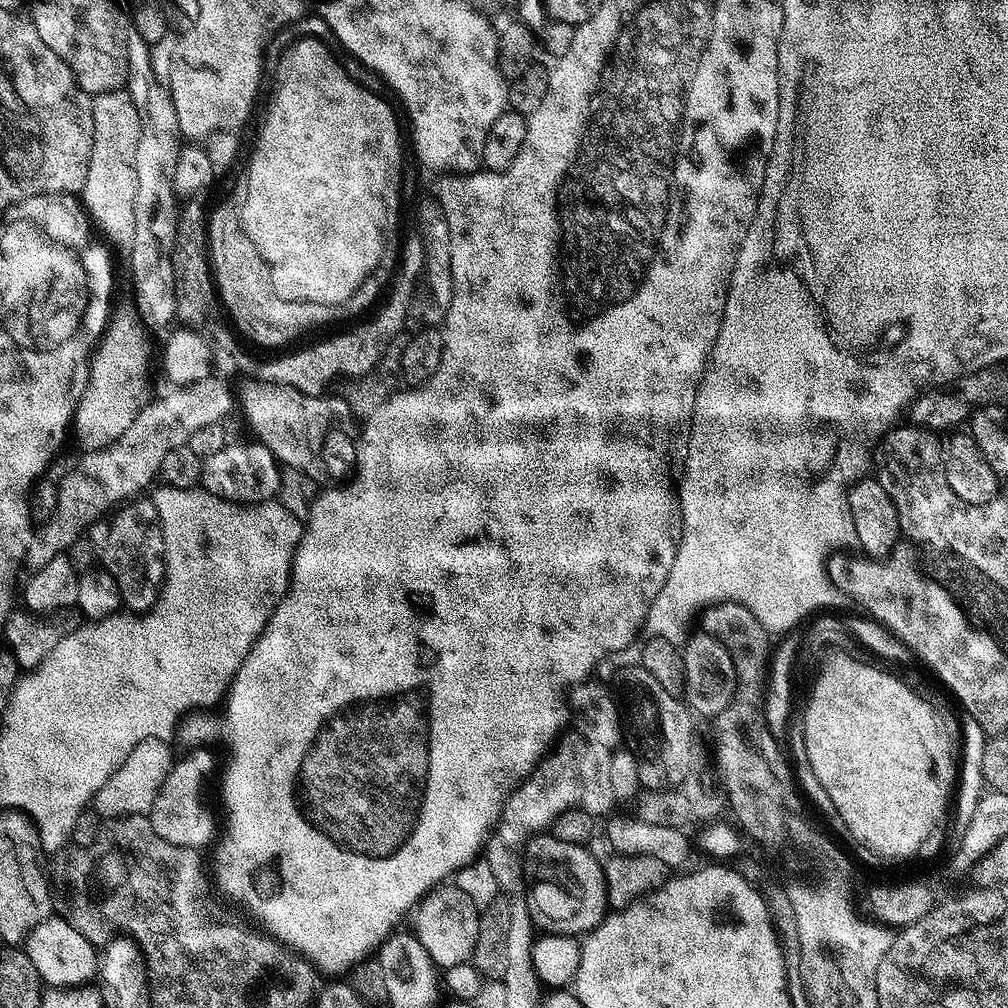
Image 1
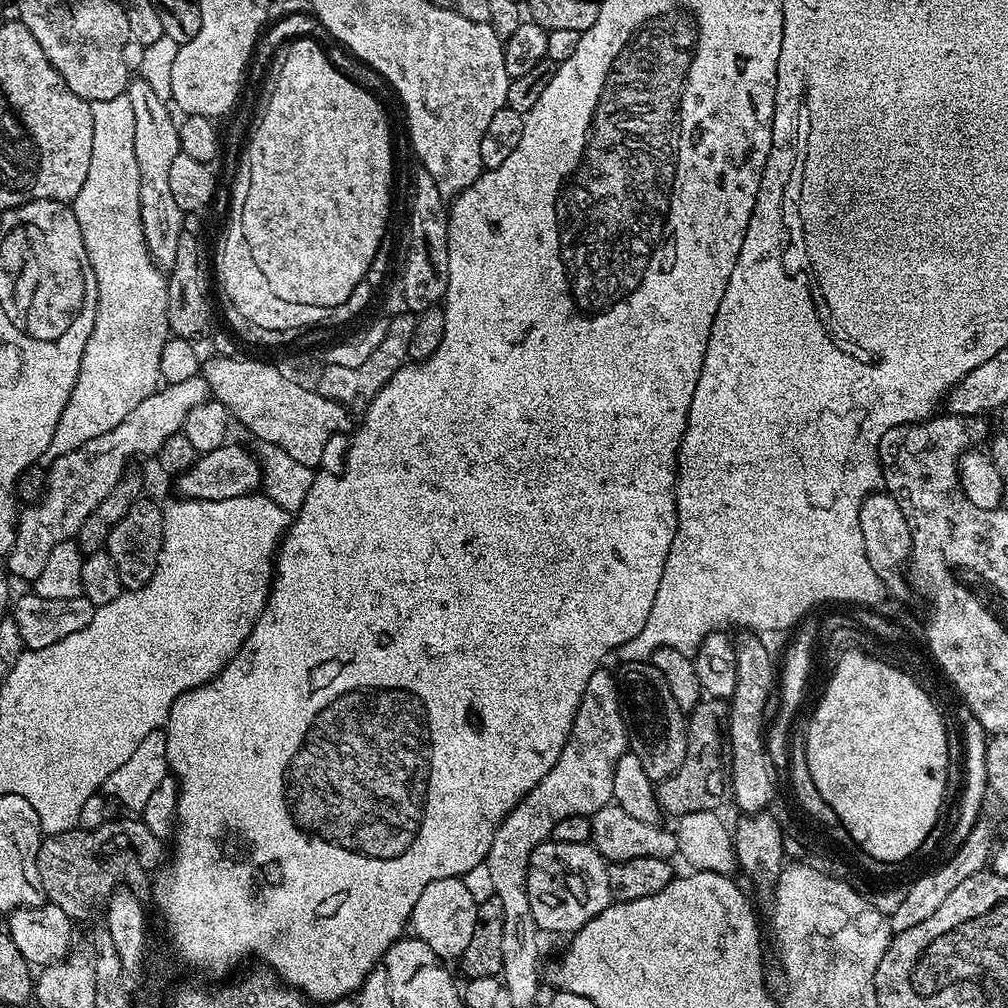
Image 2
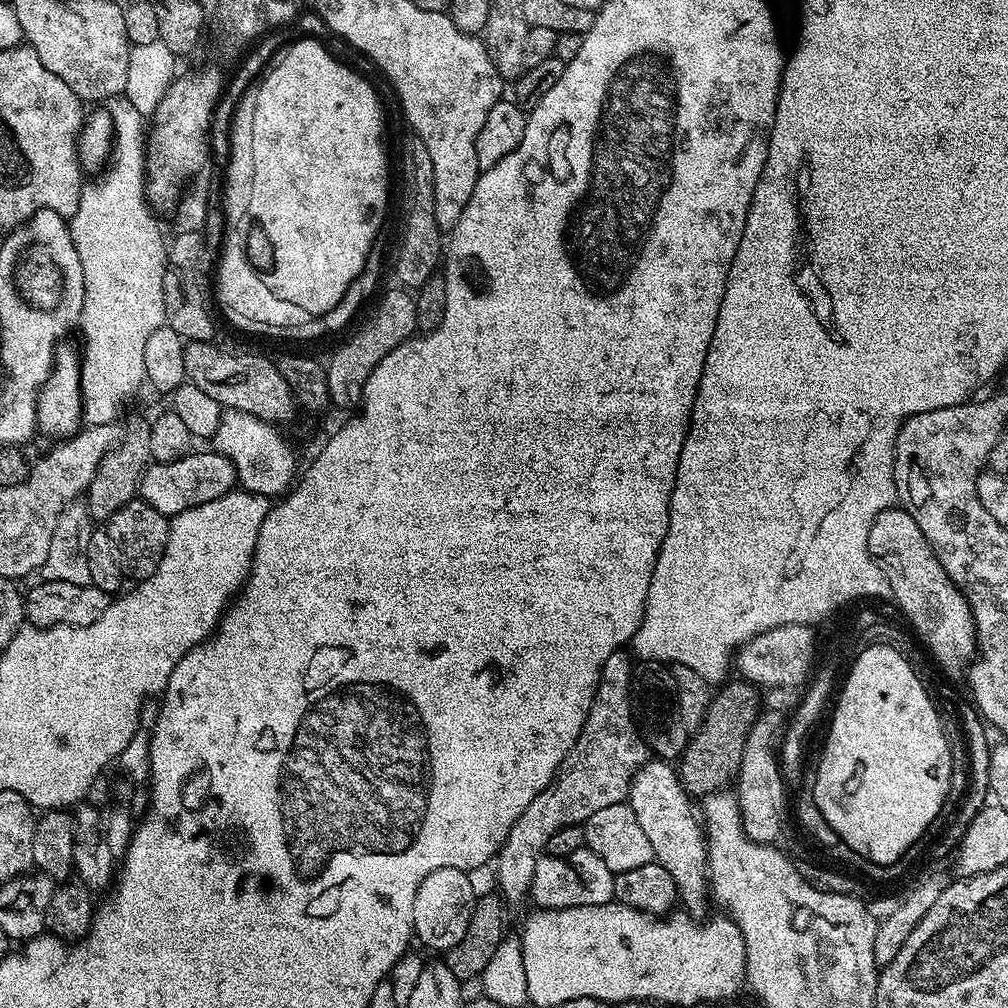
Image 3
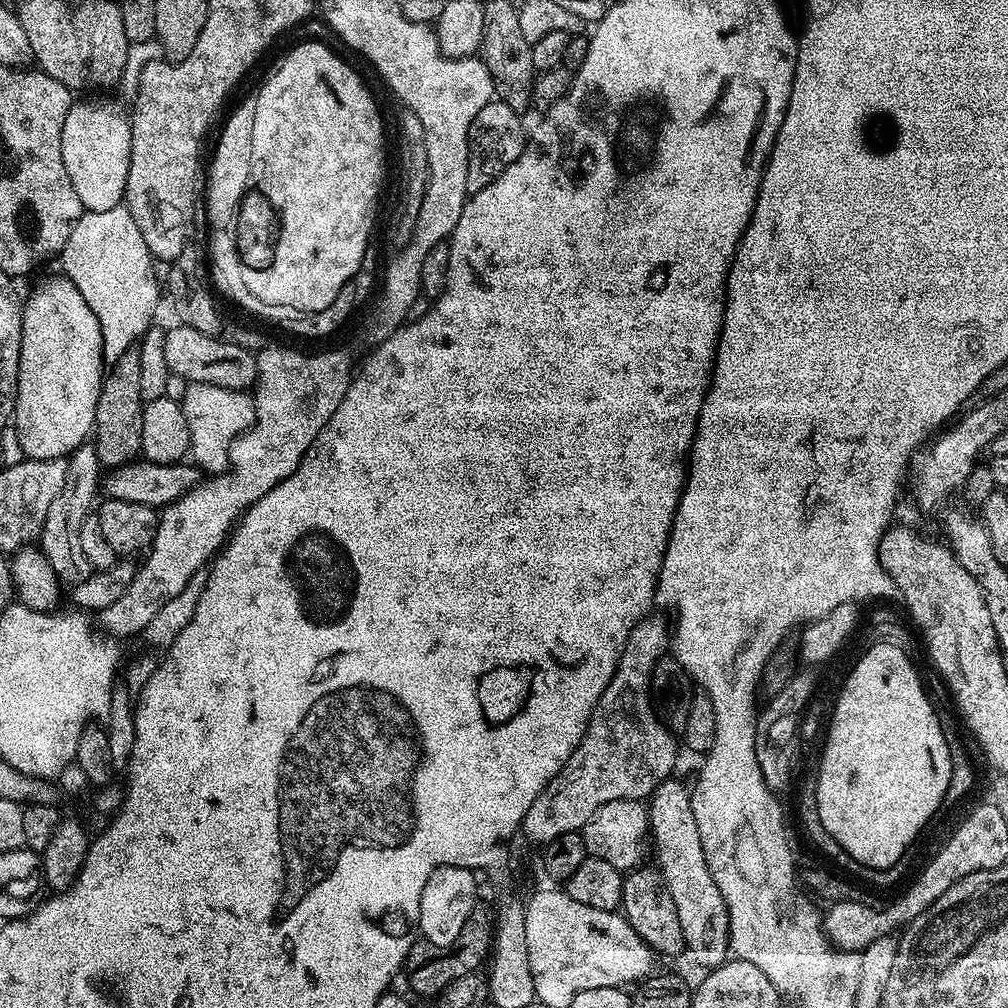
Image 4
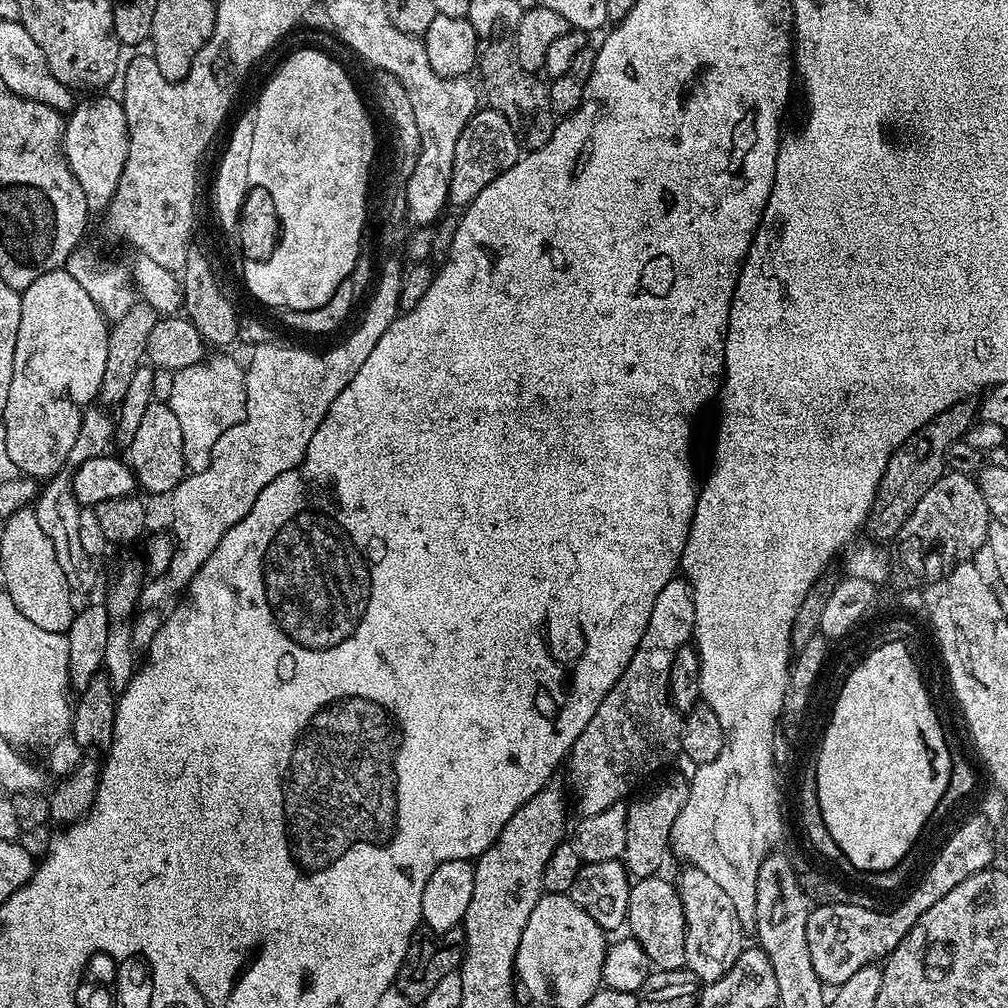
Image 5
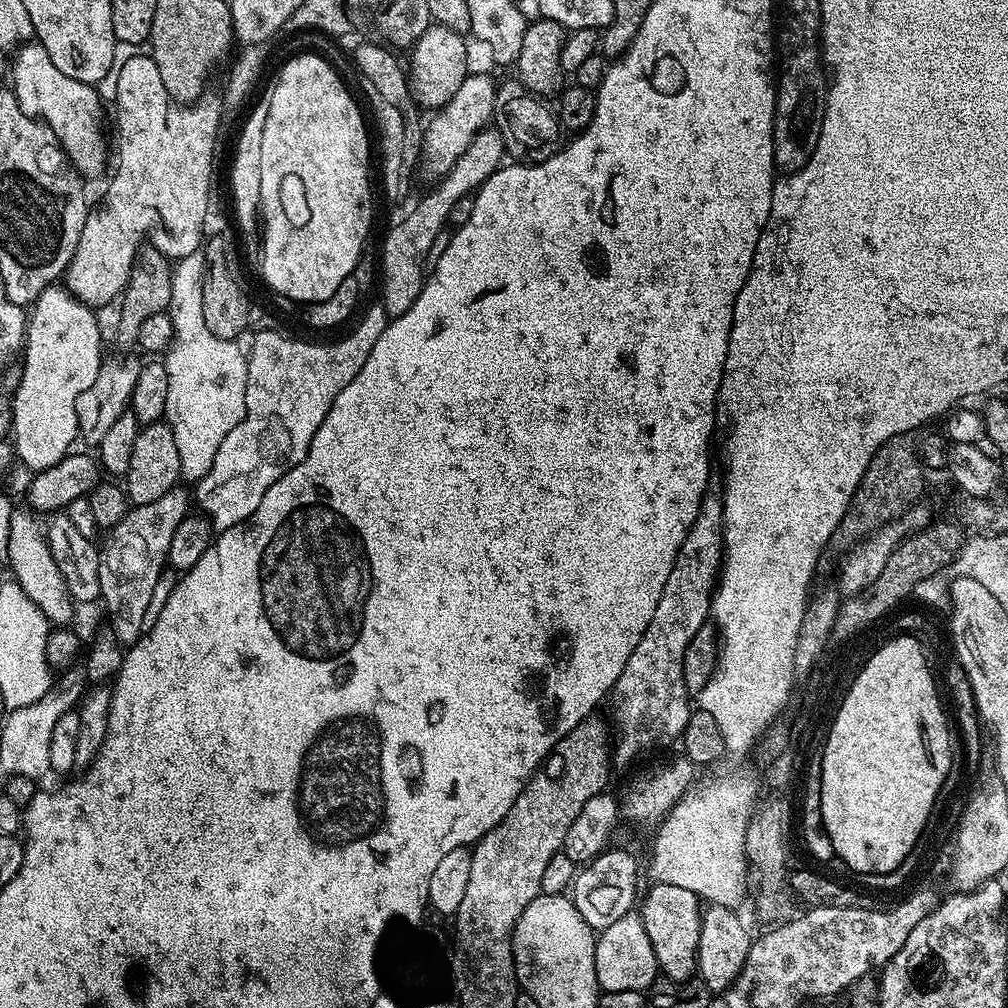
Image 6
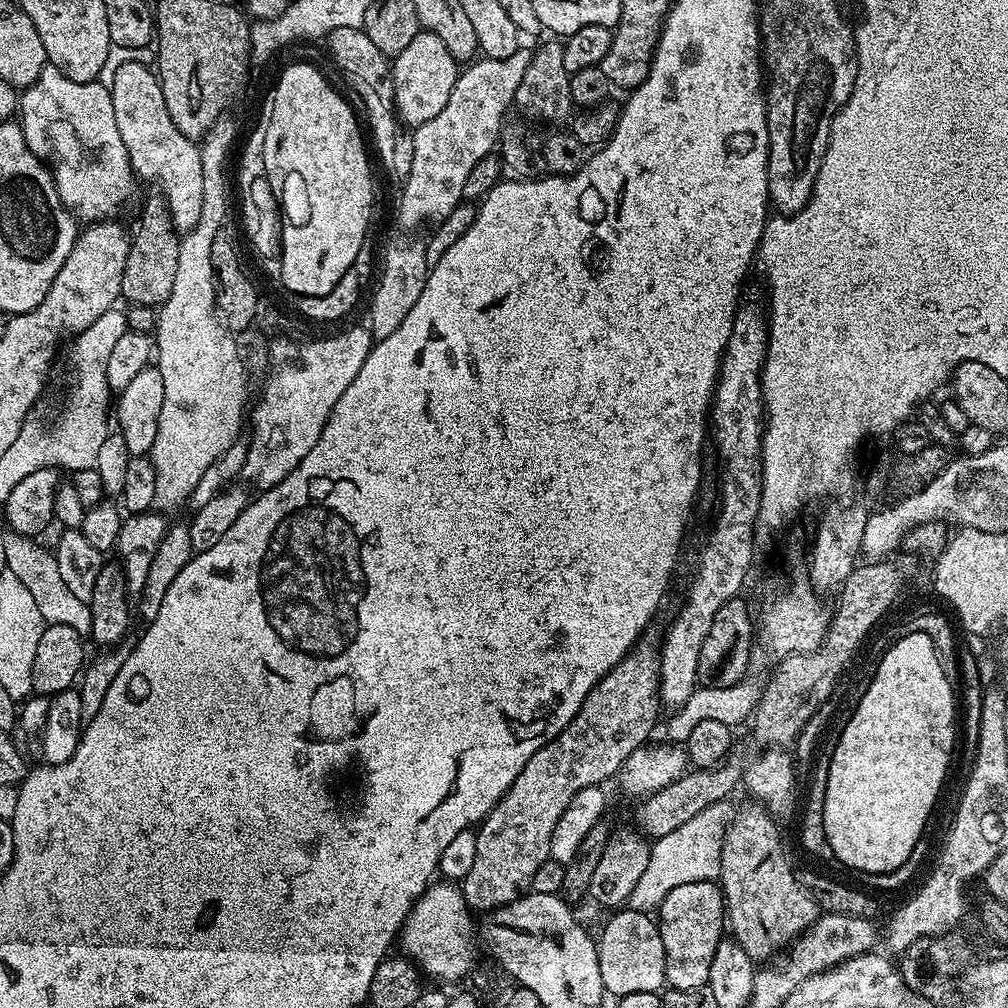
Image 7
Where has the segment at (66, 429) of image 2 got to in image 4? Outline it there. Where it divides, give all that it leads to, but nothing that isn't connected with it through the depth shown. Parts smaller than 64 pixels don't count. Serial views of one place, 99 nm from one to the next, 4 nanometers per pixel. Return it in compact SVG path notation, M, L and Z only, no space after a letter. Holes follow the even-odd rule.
M119 206L101 213L85 211L80 220L70 230L70 238L66 238L66 246L60 252L59 263L64 263L63 275L78 288L79 294L85 298L102 332L104 360L111 362L122 358L122 354L133 351L140 337L153 327L156 307L162 304L162 284L156 281L156 268L152 252L146 246L146 238L142 230L138 230L138 222L128 213L127 207Z

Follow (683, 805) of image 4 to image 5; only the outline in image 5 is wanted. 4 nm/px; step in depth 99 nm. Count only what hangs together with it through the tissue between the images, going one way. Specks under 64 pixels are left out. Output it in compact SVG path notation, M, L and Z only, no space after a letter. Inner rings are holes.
M691 866L682 869L676 878L677 892L686 918L686 968L695 974L697 981L712 984L744 953L746 925L738 918L734 902L723 893L714 878Z

